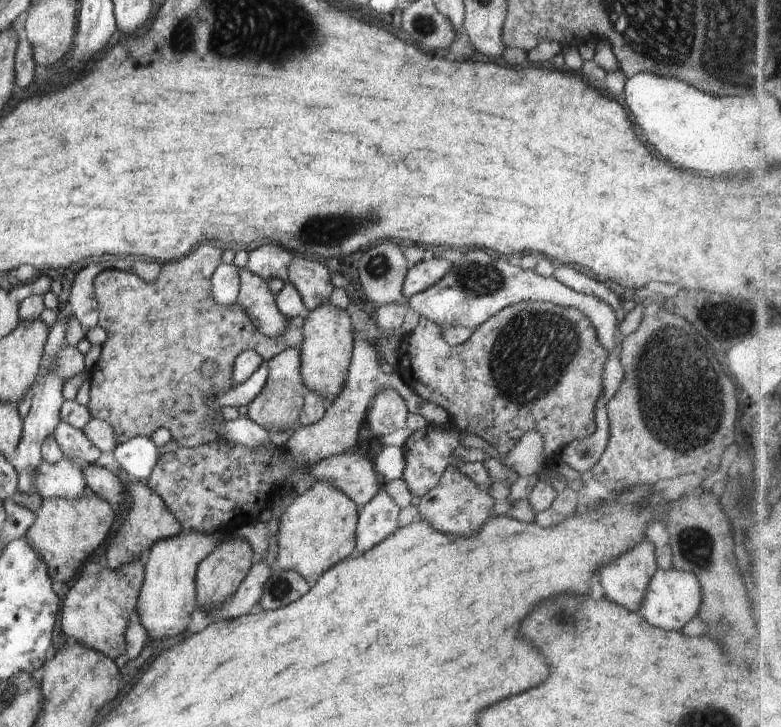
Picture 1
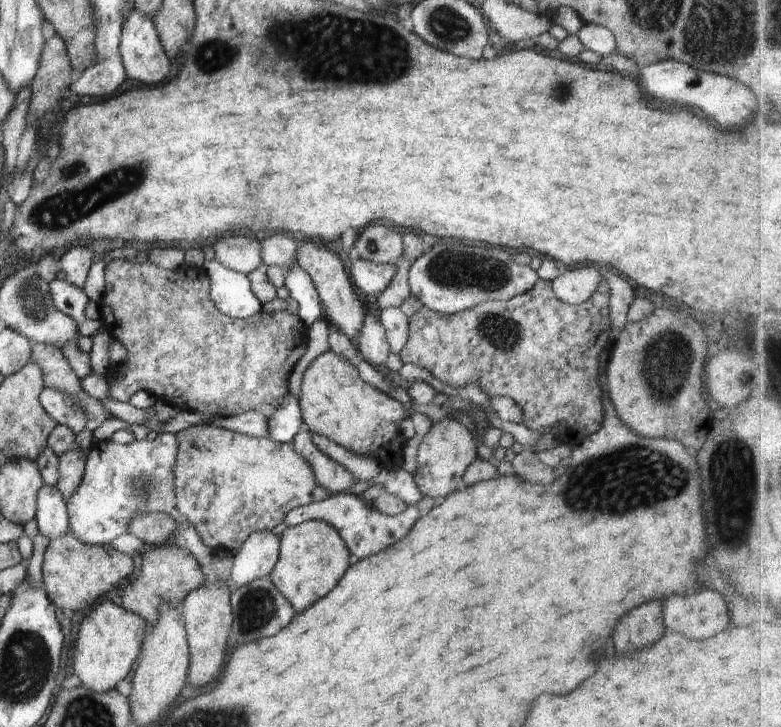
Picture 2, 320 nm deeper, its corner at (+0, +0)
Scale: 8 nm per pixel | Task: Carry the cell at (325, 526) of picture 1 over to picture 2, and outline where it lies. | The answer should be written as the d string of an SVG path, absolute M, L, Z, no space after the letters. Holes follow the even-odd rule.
M308 521L287 528L280 538L279 557L269 579L292 604L294 612L302 612L304 608L310 608L314 602L324 598L338 584L348 568L351 552L338 531L324 521Z

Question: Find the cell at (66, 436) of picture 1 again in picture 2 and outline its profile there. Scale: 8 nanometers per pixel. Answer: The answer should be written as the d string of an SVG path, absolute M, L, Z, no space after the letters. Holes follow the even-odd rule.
M73 447L71 451L59 458L59 479L56 486L66 502L68 502L69 498L76 492L80 482L82 482L86 453L87 450Z

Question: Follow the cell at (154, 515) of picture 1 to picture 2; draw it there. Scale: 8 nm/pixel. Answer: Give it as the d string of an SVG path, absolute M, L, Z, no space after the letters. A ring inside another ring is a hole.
M175 544L160 545L155 550L142 555L140 577L136 582L126 581L120 588L122 607L132 614L143 618L148 627L156 626L163 602L176 609L176 606L195 590L204 587L207 582L198 561L188 550Z

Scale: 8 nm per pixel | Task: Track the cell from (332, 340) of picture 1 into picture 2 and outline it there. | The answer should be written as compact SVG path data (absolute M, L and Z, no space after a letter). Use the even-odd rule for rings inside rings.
M328 350L320 354L304 370L298 397L304 429L326 437L360 456L374 457L382 468L399 471L407 438L399 431L399 424L412 414L412 403L402 404L374 386L362 382L355 362Z

